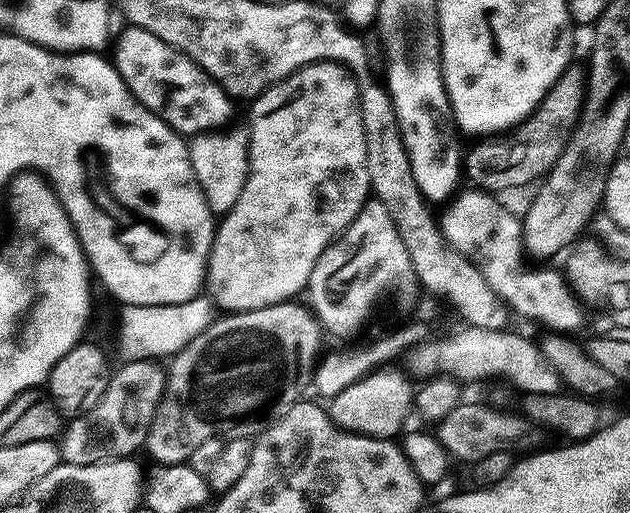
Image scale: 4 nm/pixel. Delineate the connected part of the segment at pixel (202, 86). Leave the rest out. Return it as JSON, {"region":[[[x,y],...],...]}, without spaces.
{"region":[[[132,25],[124,29],[126,31],[118,37],[117,44],[115,44],[116,39],[112,44],[114,47],[111,62],[113,68],[119,73],[119,77],[127,85],[127,89],[148,111],[159,116],[172,131],[182,137],[207,133],[222,128],[230,122],[228,121],[229,113],[233,109],[232,105],[234,106],[230,96],[225,94],[224,89],[199,64],[191,61],[179,49],[167,45],[167,41],[159,41],[155,33],[147,33],[147,29],[139,29]]]}

